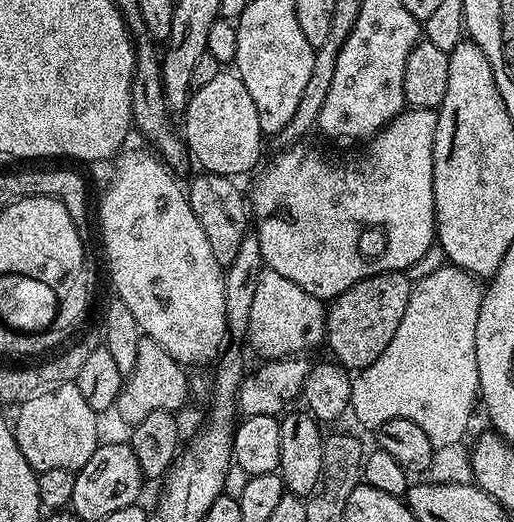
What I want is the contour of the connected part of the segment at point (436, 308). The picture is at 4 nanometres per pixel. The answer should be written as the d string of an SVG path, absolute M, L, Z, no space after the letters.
M451 264L443 265L438 267L437 270L430 271L421 282L417 281L413 285L410 292L410 304L406 304L406 316L402 316L402 324L398 324L398 332L394 332L394 338L387 345L386 351L382 352L382 355L374 364L368 365L366 369L359 371L353 377L350 404L351 415L355 416L362 425L372 426L371 428L378 428L382 424L386 424L386 420L394 420L395 418L414 420L414 424L418 424L418 428L422 428L422 432L426 432L426 436L430 436L433 447L436 448L452 445L455 442L461 441L467 435L467 421L471 410L478 403L480 381L478 380L478 360L476 359L476 329L478 328L478 312L484 299L484 290L476 275L468 274Z

